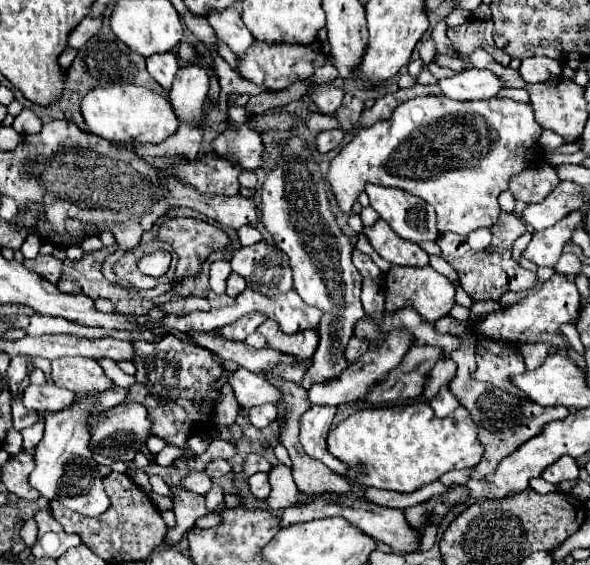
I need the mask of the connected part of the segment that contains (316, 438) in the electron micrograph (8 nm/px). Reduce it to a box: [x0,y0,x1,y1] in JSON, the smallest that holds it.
[300,405,346,475]

